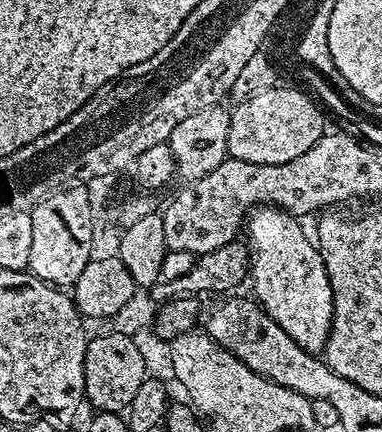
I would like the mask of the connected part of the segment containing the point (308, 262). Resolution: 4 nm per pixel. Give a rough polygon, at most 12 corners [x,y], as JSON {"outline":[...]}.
{"outline":[[251,225],[248,283],[299,352],[322,353],[332,285],[311,236]]}

